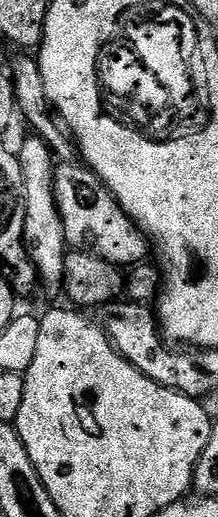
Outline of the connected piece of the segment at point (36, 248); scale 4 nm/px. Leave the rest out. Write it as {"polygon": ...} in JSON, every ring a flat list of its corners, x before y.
{"polygon":[[29,137,22,145,21,151,19,150,19,158,25,182,25,251,35,265,40,286,49,291,60,292,65,281,67,244,65,231,61,228,61,220,58,218,54,192,51,190,51,172,55,167,55,156,42,139]]}

